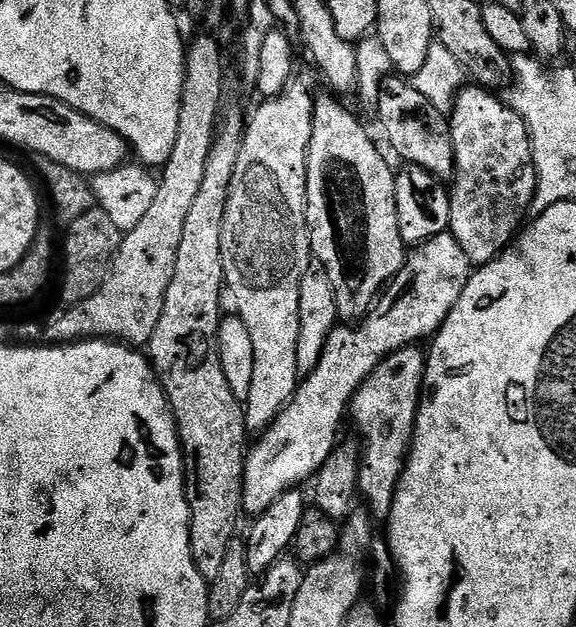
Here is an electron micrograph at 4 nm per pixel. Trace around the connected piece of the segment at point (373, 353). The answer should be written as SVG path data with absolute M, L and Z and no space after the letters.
M450 231L437 234L423 244L414 245L408 251L407 260L401 270L362 320L354 326L336 326L332 330L321 350L321 358L315 369L300 379L290 404L256 439L259 441L250 445L243 467L243 512L249 514L248 517L260 516L262 512L269 510L269 506L273 506L273 502L277 502L277 498L281 498L281 494L303 486L299 484L306 485L315 473L321 470L323 463L337 447L337 441L340 439L339 423L342 422L343 416L345 420L348 415L351 400L357 394L358 388L387 356L402 348L418 345L421 342L418 340L426 341L434 337L445 318L449 318L457 298L461 298L461 290L465 290L472 271L471 259L465 254L465 250L461 250L461 242L457 242L457 238L452 236Z

